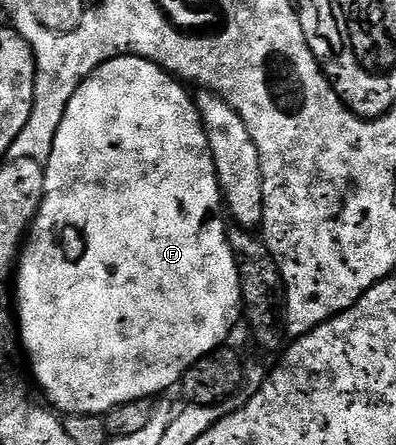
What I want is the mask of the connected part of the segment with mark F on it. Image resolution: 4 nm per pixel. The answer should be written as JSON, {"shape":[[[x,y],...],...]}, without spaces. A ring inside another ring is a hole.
{"shape":[[[121,56],[115,60],[104,62],[97,68],[92,75],[87,78],[82,85],[72,94],[68,106],[64,110],[64,122],[60,122],[60,130],[56,130],[56,138],[52,146],[52,154],[44,161],[46,177],[44,178],[44,198],[40,202],[40,210],[36,214],[30,231],[20,249],[18,266],[16,269],[16,281],[18,280],[18,316],[16,312],[16,323],[20,337],[21,347],[28,357],[28,368],[34,371],[32,380],[35,385],[42,387],[45,403],[49,405],[55,413],[65,414],[66,416],[101,416],[105,417],[116,406],[124,402],[136,402],[137,400],[149,400],[161,397],[166,394],[170,387],[177,385],[182,376],[188,369],[200,362],[210,352],[216,352],[227,343],[230,336],[230,328],[240,324],[242,316],[242,291],[240,290],[240,274],[236,270],[236,258],[232,246],[226,237],[228,231],[228,220],[224,215],[224,205],[222,202],[222,191],[218,185],[218,175],[216,166],[212,158],[212,150],[208,146],[208,134],[202,125],[202,115],[198,113],[198,105],[193,95],[189,96],[187,85],[183,81],[173,77],[169,72],[160,67],[159,64],[148,62],[139,56]]]}

